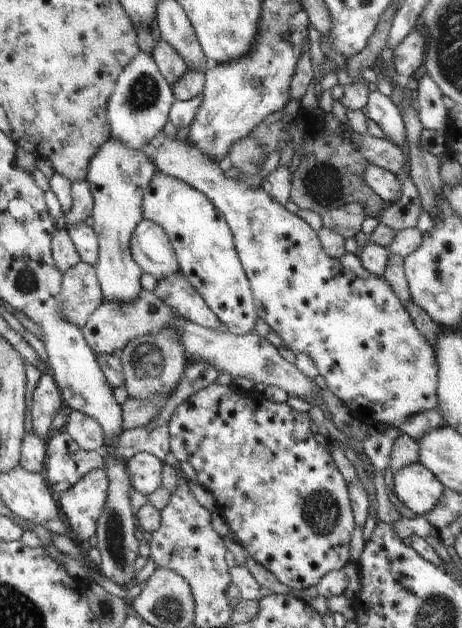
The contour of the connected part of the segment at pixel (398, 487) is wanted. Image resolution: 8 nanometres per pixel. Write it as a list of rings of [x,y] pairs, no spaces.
[[[417,462],[394,473],[393,490],[407,508],[424,515],[435,508],[445,488],[426,466]]]

